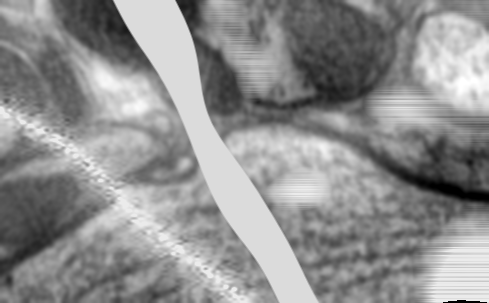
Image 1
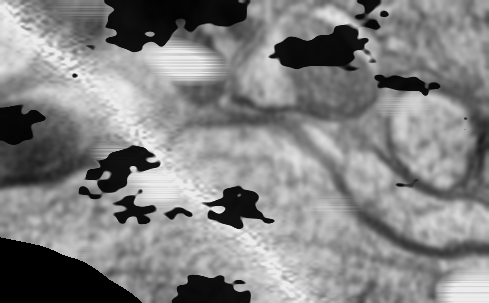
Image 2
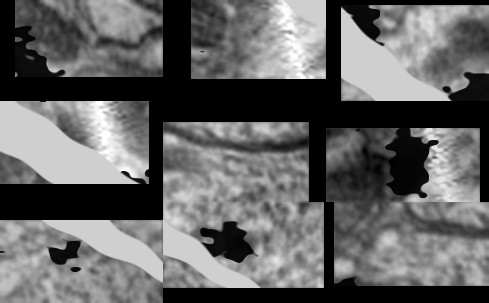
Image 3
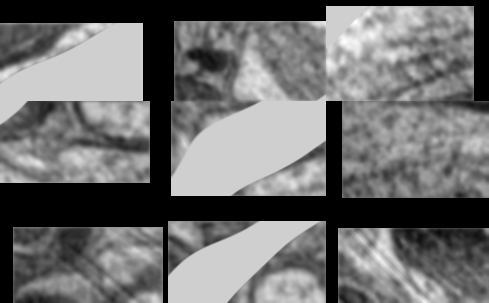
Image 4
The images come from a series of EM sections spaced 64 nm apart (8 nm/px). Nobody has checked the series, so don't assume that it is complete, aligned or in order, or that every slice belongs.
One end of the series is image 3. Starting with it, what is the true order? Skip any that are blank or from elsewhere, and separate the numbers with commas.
3, 1, 2, 4

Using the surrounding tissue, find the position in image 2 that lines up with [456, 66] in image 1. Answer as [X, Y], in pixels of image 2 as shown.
[426, 139]

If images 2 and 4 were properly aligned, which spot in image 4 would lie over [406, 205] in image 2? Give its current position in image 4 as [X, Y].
[127, 174]

